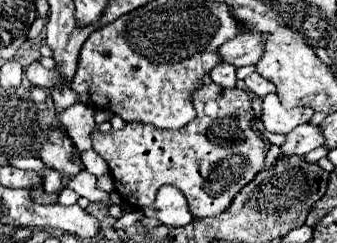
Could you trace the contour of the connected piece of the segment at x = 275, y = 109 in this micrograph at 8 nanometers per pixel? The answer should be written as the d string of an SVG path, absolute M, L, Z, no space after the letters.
M268 94L262 98L262 122L268 132L290 132L298 124L306 124L314 112L310 108L284 108L276 94Z

